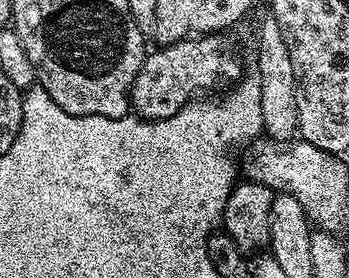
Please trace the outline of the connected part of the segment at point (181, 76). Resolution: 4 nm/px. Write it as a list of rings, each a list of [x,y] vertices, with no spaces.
[[[220,34],[203,35],[195,39],[184,39],[175,45],[158,46],[157,51],[150,50],[129,90],[129,102],[132,110],[140,118],[166,119],[175,117],[198,93],[205,93],[208,87],[216,83],[225,83],[228,79],[240,80],[243,72],[237,64],[237,55],[224,43]]]

